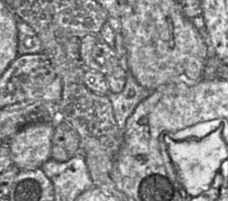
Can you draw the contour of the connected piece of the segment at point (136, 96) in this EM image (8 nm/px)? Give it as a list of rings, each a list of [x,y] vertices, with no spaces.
[[[127,71],[125,87],[120,93],[109,93],[113,113],[118,127],[124,130],[127,119],[137,105],[152,94],[153,91],[138,84],[130,71]]]

